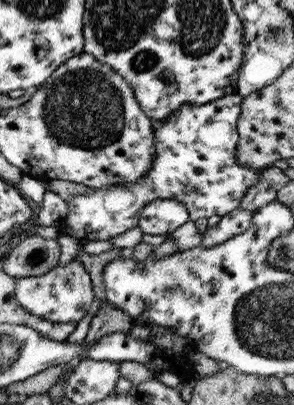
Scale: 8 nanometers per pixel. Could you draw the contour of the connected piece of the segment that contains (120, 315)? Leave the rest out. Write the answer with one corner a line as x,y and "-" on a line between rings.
107,302
91,317
83,344
91,344
106,333
129,332
132,327
131,317
123,310

